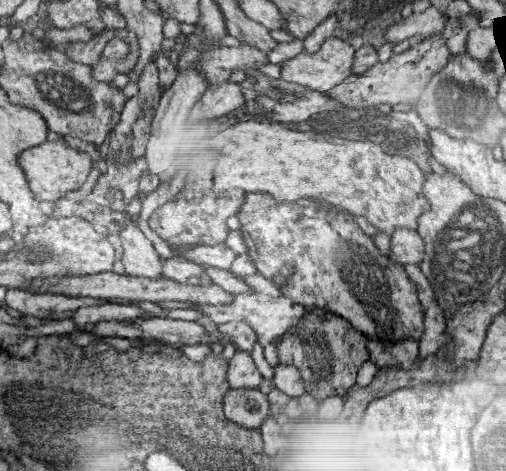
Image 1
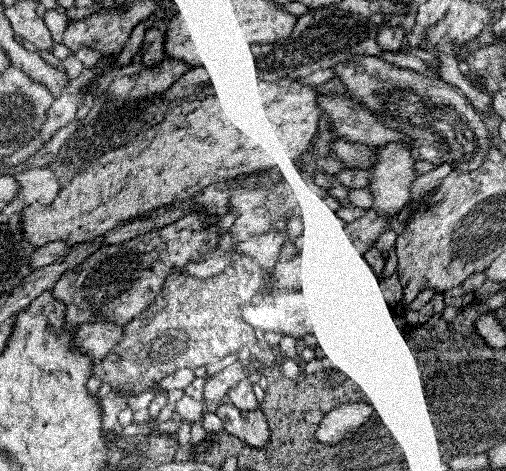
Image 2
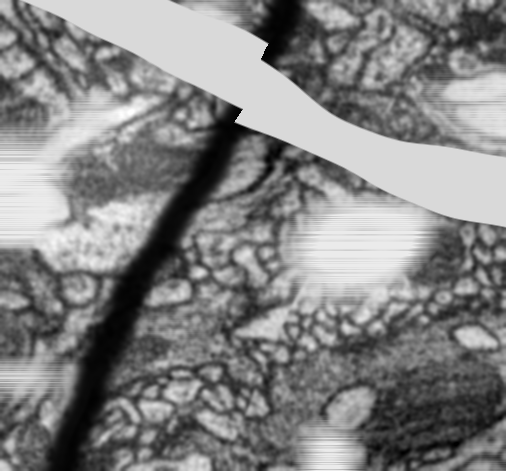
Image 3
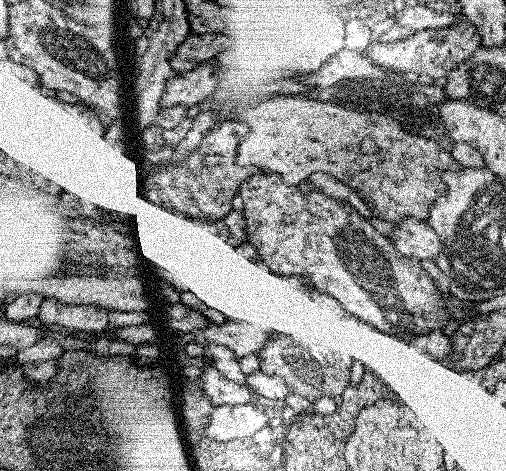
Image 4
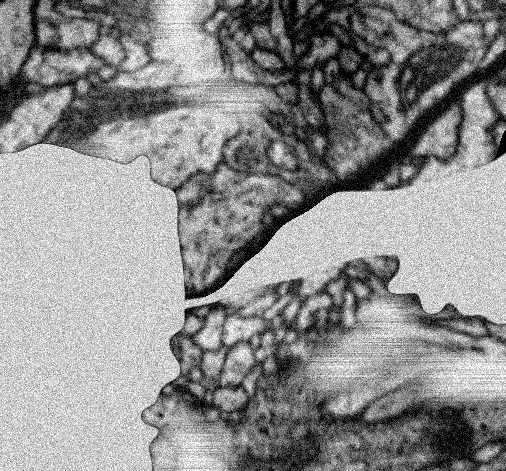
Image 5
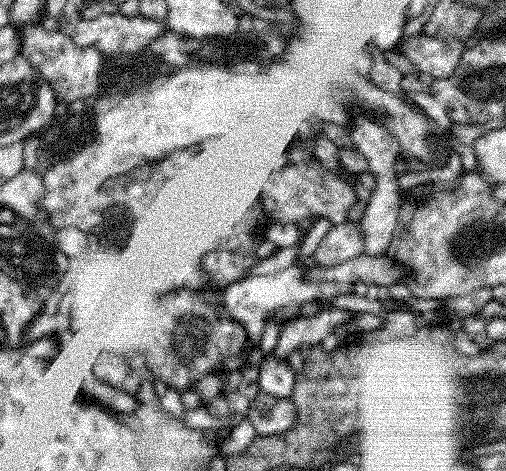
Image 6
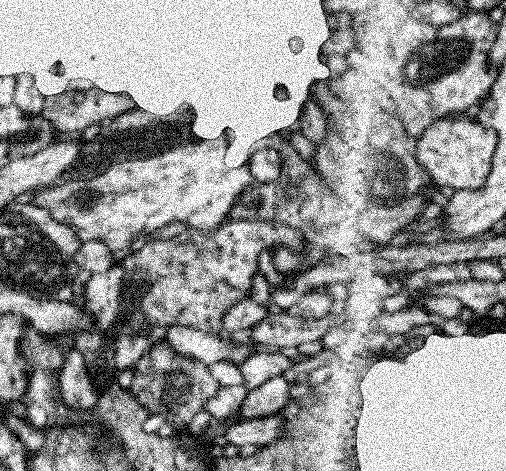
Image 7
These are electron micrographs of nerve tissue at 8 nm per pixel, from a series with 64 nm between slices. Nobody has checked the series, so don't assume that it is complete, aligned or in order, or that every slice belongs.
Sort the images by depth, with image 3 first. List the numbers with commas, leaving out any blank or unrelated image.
3, 2, 6, 1, 4, 7, 5

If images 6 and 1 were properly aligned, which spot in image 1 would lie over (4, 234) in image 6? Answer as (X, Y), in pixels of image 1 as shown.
(475, 241)

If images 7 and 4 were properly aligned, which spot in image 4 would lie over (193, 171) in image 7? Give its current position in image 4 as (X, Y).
(320, 129)

